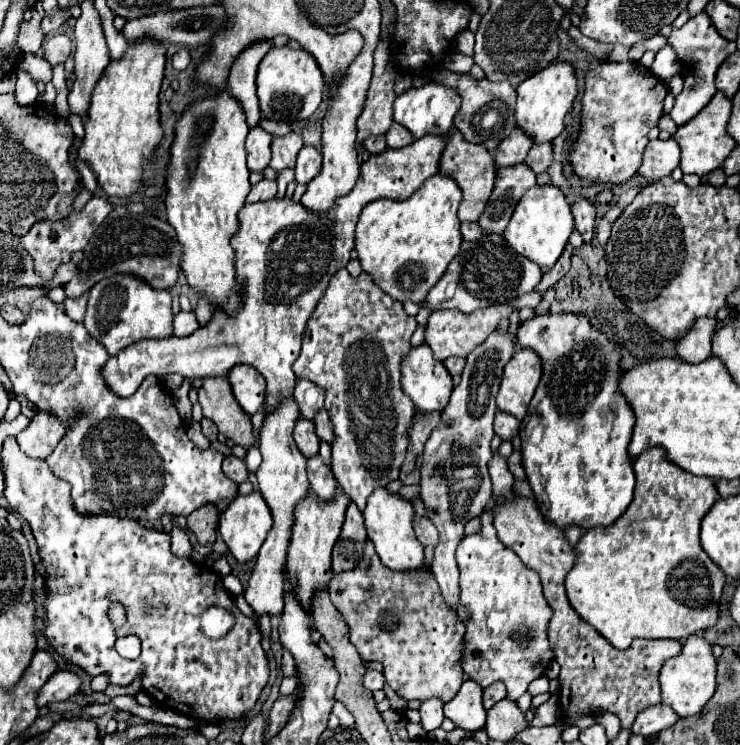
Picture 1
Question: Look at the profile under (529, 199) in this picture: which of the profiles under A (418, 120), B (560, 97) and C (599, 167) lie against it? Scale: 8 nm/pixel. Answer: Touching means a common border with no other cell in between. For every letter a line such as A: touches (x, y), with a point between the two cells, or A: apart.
A: apart
B: apart
C: apart

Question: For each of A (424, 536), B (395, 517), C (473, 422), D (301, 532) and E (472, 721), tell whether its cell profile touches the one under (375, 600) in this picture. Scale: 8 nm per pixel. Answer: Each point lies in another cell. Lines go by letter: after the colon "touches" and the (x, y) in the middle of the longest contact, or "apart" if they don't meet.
A: apart
B: touches (388, 567)
C: touches (440, 591)
D: touches (329, 581)
E: touches (455, 694)

